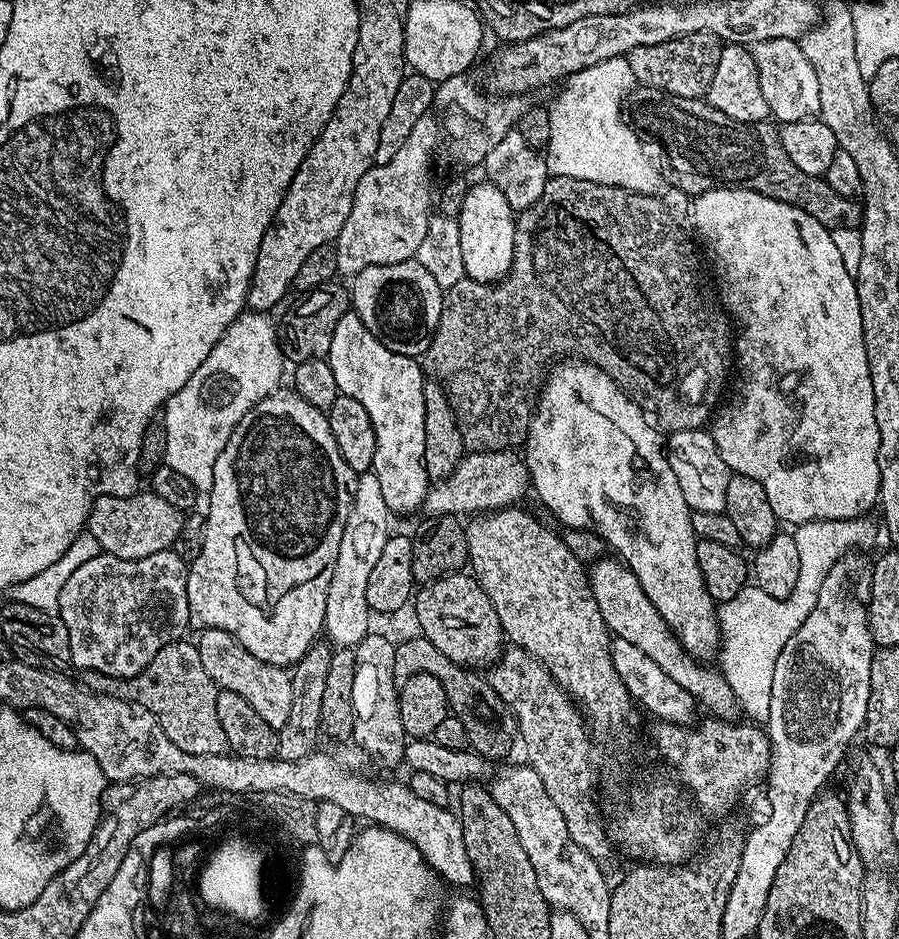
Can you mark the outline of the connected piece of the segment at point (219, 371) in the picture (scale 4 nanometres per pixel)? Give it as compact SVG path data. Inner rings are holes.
M241 312L239 318L222 334L214 350L210 350L210 358L206 358L206 362L202 362L202 366L198 366L198 370L190 374L190 382L186 382L186 386L182 386L178 394L171 396L162 409L162 423L166 430L164 464L188 478L197 493L207 494L212 488L214 462L218 462L218 454L222 454L230 434L234 434L234 426L238 426L238 422L242 422L244 415L258 402L262 402L262 398L272 395L281 387L280 379L283 376L285 379L286 361L284 353L280 351L277 325L274 320L272 324L270 317L268 312Z

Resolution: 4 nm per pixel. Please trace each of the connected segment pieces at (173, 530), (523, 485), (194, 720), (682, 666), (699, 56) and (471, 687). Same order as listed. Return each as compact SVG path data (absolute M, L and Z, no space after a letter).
M151 490L137 491L130 497L100 496L92 503L86 525L87 535L98 542L101 553L114 558L137 560L169 551L186 527L181 509L170 506Z
M515 451L507 452L468 452L460 465L445 480L435 481L429 487L424 499L423 511L429 517L434 516L458 516L463 517L464 512L468 514L483 514L497 508L510 508L521 503L520 499L530 492L530 479L528 476L527 463Z
M181 638L162 646L162 650L154 654L150 666L128 680L86 671L81 671L78 679L91 692L117 696L119 700L131 700L150 710L150 714L158 718L158 726L166 730L166 738L170 738L178 750L195 756L223 756L228 752L228 743L222 725L218 722L218 689L202 666L202 658L198 658L195 643L187 644L186 641Z
M601 558L591 565L588 572L588 585L592 588L594 594L594 602L598 602L598 610L602 610L602 618L606 622L609 633L615 639L631 642L633 646L638 646L638 650L642 650L642 654L646 654L648 658L654 658L654 662L658 662L658 666L662 666L662 670L666 670L666 674L670 674L670 678L674 678L674 682L678 682L678 686L682 686L688 693L696 699L697 705L701 709L709 708L711 715L716 718L731 717L731 712L737 711L736 696L731 692L727 680L720 670L715 667L704 668L703 663L697 662L686 649L684 649L680 640L670 630L670 626L666 626L666 622L662 618L662 614L658 614L658 610L654 610L654 602L650 602L650 598L646 598L646 594L642 590L642 582L638 582L638 578L634 578L634 574L628 569L627 564L619 559Z
M695 32L685 36L675 36L670 42L658 42L658 46L638 46L628 52L630 70L634 70L634 78L637 85L645 88L657 88L663 92L669 92L671 96L682 98L707 97L708 87L714 82L714 72L718 70L718 58L722 41L709 32Z
M416 634L413 640L399 641L394 650L394 682L397 686L414 678L414 674L434 674L434 678L442 682L448 699L448 711L458 718L458 722L462 722L462 726L466 726L466 738L471 751L499 762L515 744L517 747L516 715L489 686L487 679L479 671L450 662L450 658L446 658L446 654L442 654L442 650L438 650L438 646L430 643L423 634Z

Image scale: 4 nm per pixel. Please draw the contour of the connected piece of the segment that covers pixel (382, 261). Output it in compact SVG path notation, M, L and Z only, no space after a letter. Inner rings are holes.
M423 116L418 118L414 131L390 162L373 163L366 174L362 174L362 182L358 182L358 190L354 190L350 218L346 218L346 226L342 226L334 242L338 258L336 270L341 277L357 276L366 266L390 266L415 257L434 214L432 172L428 167L439 144L441 147L442 128L437 117Z

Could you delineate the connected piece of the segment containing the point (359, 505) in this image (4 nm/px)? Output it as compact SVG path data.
M371 470L359 473L352 495L352 509L346 518L346 530L342 530L342 546L338 546L338 562L334 562L334 574L330 574L330 590L326 590L323 635L329 636L327 639L337 649L355 649L369 635L370 609L366 602L366 582L370 582L370 574L388 541L388 519L390 513L378 478Z

